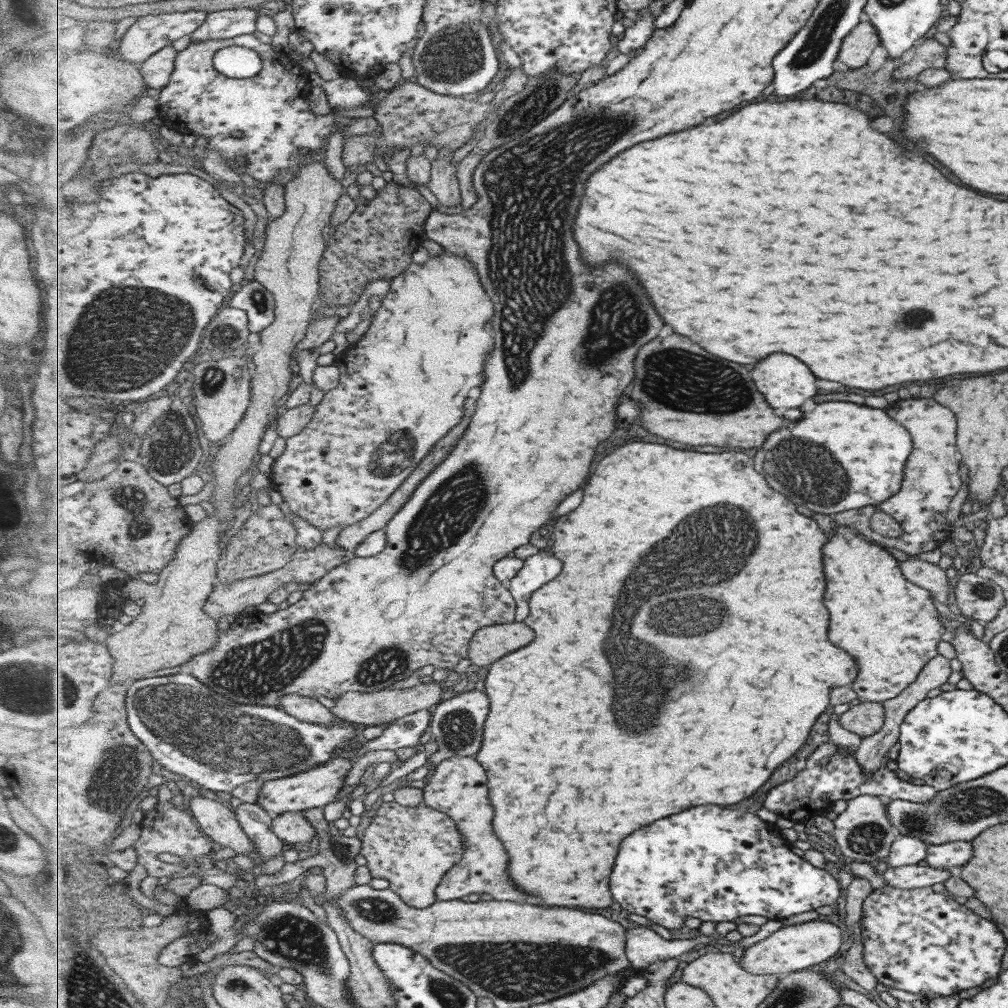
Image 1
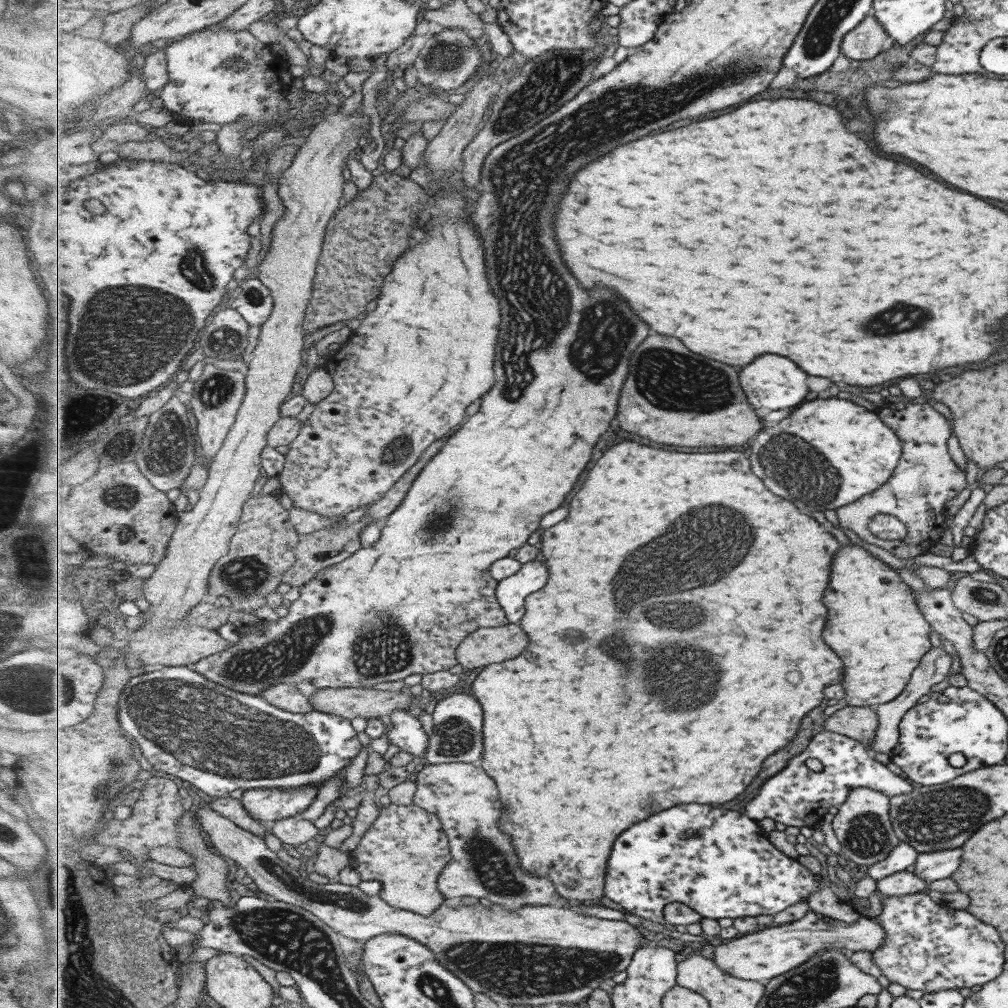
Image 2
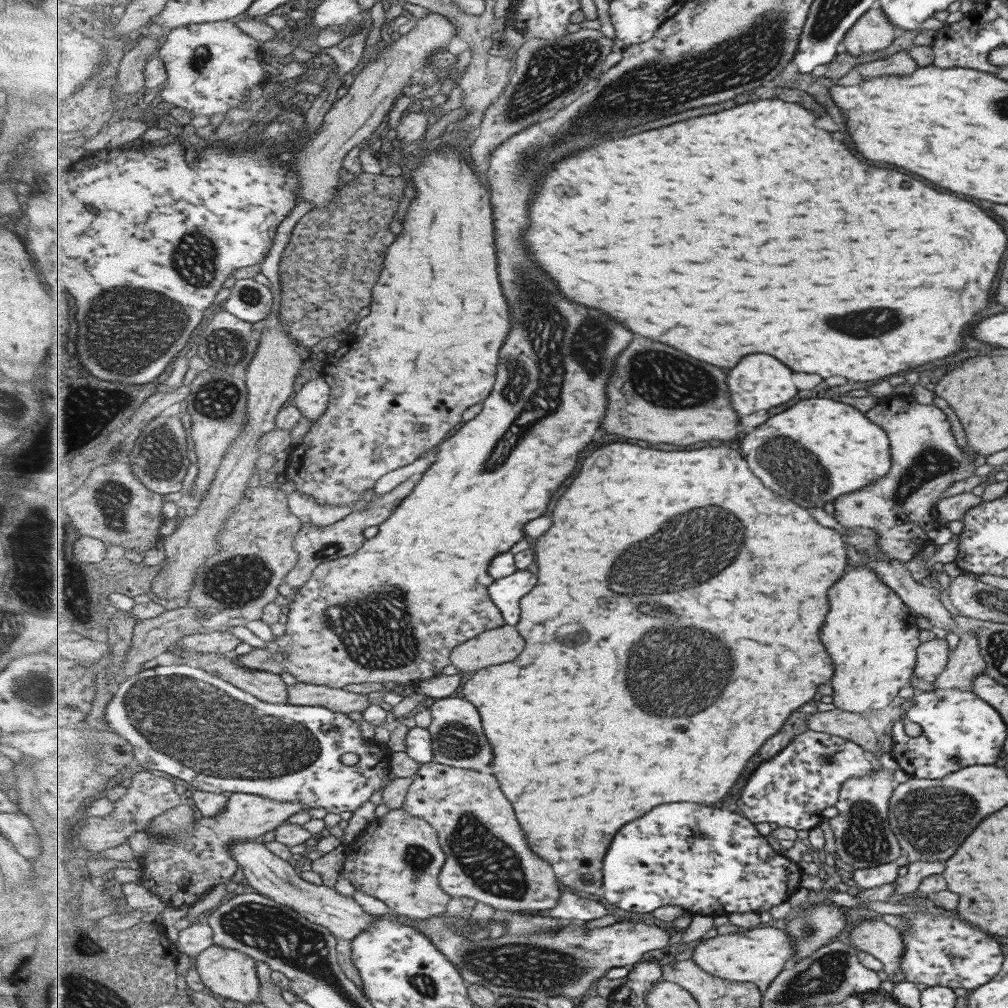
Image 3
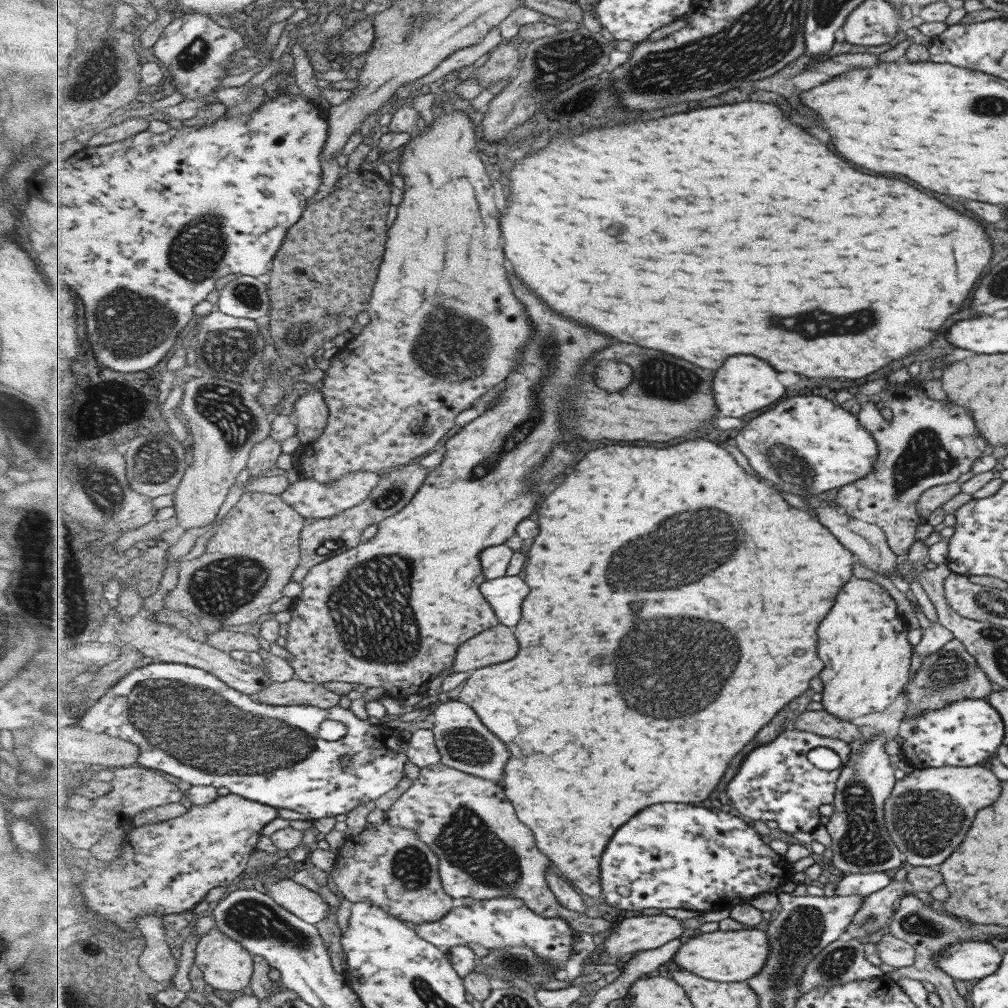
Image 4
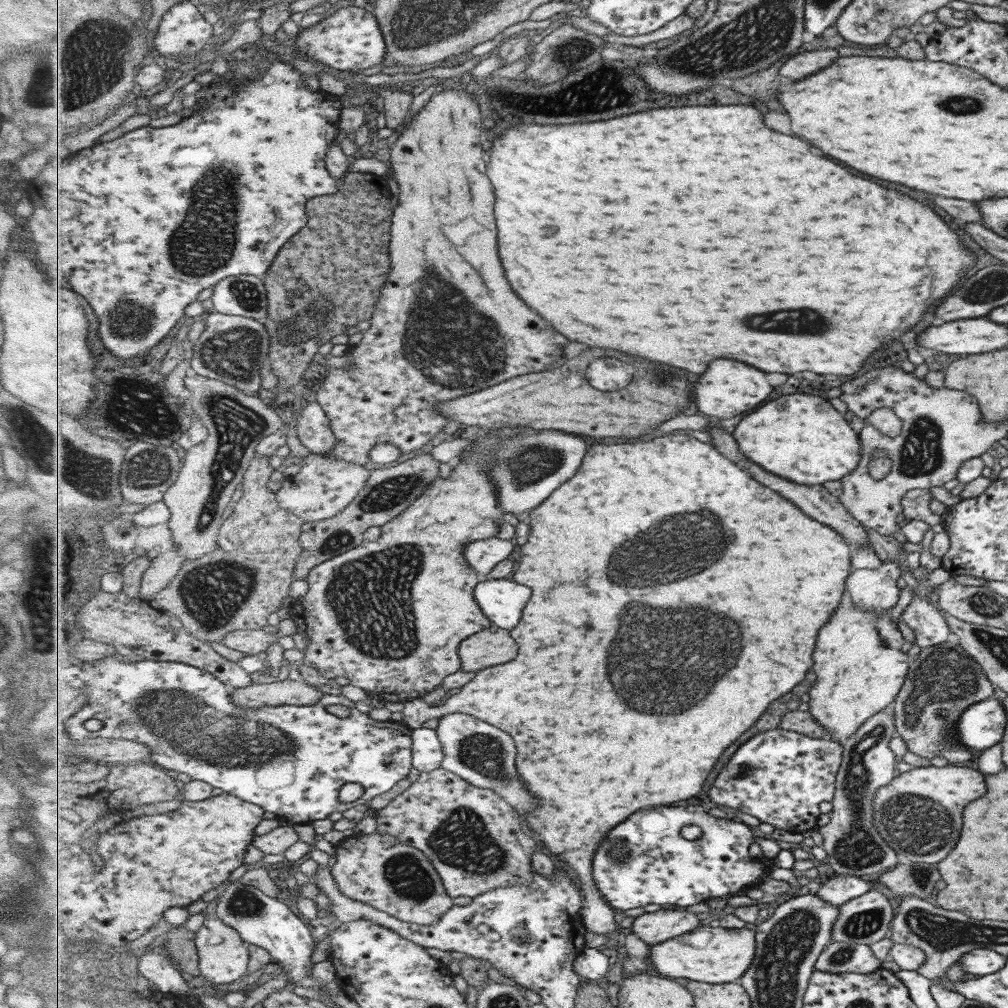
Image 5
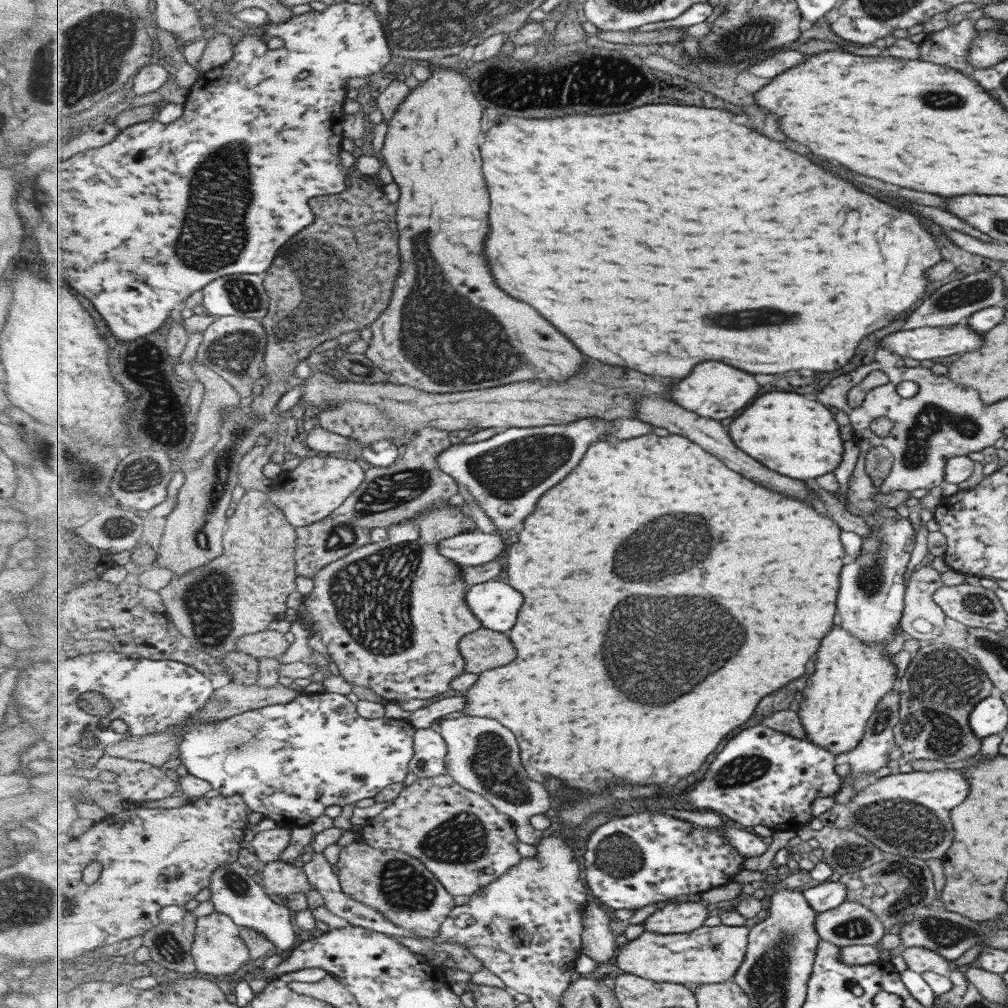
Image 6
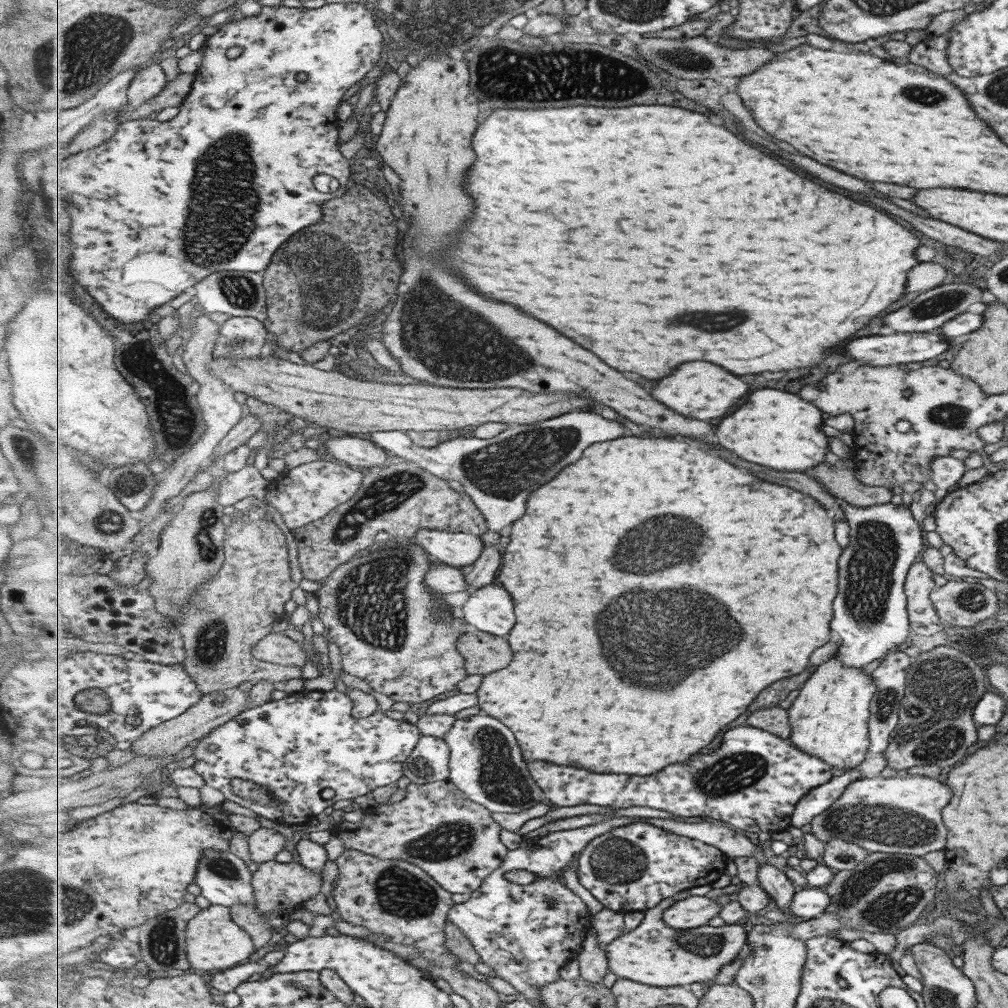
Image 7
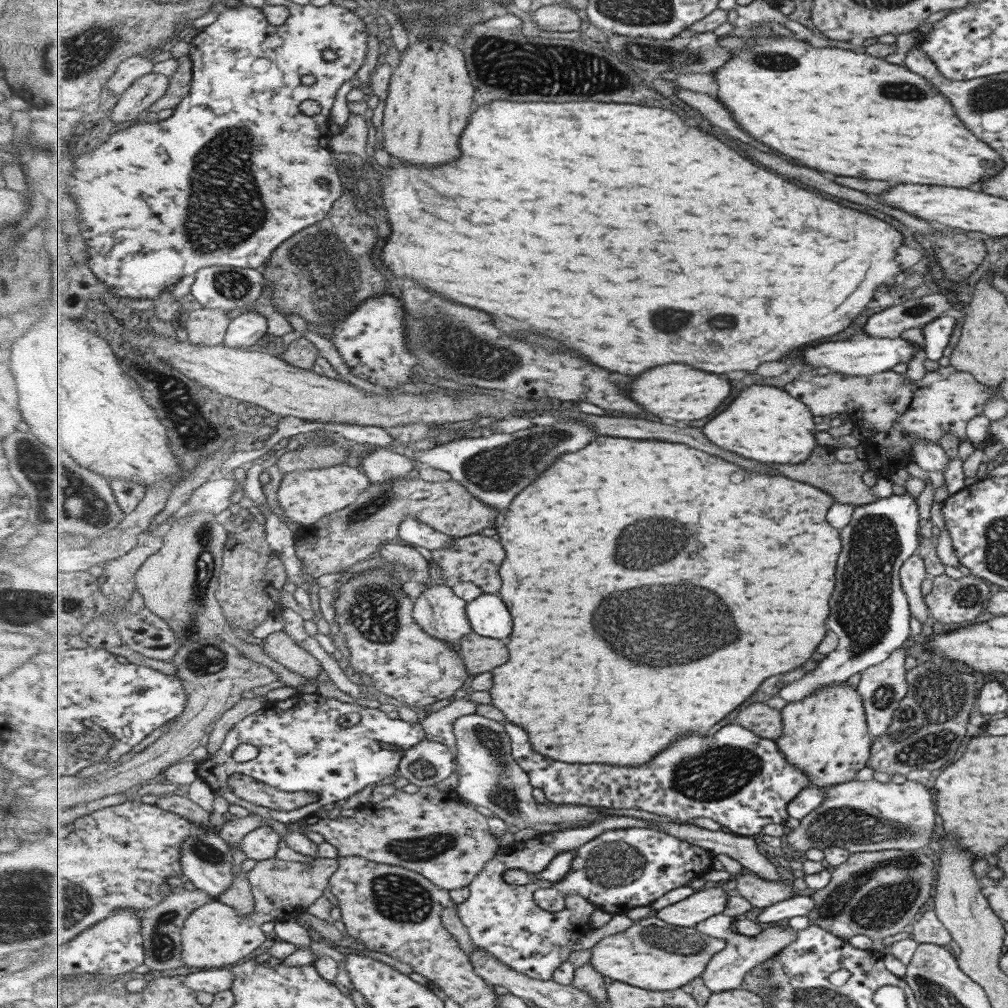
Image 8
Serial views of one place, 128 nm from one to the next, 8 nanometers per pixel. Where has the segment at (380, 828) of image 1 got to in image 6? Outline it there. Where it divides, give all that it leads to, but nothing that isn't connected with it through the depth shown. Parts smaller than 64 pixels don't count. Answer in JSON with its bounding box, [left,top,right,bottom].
[336,839,455,937]

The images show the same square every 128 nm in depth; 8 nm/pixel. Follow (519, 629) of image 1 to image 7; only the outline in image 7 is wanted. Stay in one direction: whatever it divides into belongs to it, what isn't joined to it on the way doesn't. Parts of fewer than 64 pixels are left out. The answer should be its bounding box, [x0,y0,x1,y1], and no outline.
[458,629,513,675]

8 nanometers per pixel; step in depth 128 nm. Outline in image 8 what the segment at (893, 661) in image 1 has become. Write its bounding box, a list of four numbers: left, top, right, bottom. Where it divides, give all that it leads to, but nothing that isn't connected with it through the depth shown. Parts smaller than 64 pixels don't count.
[776,681,871,788]

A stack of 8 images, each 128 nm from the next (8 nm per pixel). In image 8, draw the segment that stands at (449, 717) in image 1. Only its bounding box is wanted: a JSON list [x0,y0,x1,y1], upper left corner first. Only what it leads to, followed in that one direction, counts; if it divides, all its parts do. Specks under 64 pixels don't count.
[450,714,607,835]

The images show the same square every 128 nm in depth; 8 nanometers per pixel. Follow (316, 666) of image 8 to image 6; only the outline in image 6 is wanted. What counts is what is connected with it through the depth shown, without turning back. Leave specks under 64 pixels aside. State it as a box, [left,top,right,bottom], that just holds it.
[237,629,289,661]

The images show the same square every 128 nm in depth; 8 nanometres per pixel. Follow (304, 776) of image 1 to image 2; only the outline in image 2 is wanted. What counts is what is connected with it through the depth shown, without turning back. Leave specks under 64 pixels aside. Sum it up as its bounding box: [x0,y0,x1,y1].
[241,784,322,824]

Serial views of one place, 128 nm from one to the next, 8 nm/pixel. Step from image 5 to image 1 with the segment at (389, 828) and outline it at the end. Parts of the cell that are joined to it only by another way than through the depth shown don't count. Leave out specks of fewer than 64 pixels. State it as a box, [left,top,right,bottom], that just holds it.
[425,756,529,902]

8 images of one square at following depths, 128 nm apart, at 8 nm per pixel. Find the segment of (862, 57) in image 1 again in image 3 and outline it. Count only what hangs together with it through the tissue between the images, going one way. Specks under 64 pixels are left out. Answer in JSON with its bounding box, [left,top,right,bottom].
[843,8,896,56]

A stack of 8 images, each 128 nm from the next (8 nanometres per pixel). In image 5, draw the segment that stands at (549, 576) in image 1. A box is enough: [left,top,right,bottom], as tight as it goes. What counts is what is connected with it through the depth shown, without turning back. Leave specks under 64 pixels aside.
[475,578,531,630]

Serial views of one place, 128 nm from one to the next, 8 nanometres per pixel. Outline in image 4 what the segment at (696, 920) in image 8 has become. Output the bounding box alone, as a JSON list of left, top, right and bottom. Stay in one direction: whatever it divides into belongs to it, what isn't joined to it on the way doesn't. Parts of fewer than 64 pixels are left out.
[604,914,688,959]

